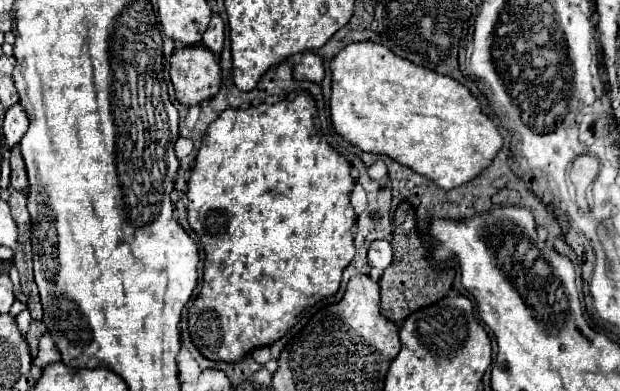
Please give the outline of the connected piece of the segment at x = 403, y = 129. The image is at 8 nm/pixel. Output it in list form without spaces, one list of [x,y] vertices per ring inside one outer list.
[[[357,42],[345,46],[335,54],[329,66],[333,76],[329,108],[335,132],[359,150],[389,156],[417,174],[431,178],[445,190],[459,188],[485,172],[503,146],[503,136],[487,114],[483,114],[479,100],[467,86],[459,84],[451,76],[441,76],[405,58],[397,58],[397,54],[377,42]]]

